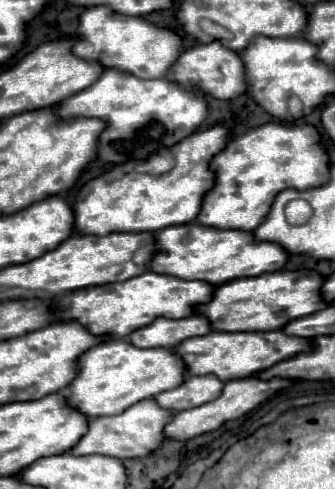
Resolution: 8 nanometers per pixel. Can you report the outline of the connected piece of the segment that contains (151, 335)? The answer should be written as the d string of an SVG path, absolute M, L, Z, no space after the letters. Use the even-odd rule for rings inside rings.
M191 315L185 319L155 319L151 325L141 327L129 335L129 341L135 347L165 347L173 349L185 339L207 335L209 323L203 315Z

